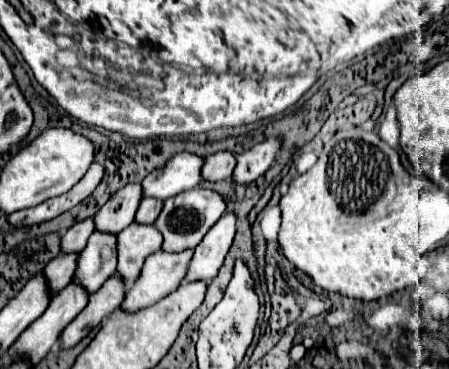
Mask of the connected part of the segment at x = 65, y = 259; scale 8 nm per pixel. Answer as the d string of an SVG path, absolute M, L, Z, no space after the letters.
M58 254L42 274L46 274L46 282L50 282L50 288L54 294L64 290L72 282L72 274L76 270L76 254Z

